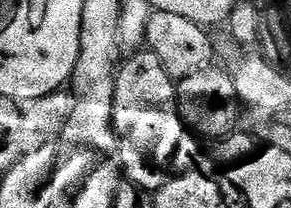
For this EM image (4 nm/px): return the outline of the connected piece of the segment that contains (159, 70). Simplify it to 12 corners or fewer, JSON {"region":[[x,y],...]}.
{"region":[[142,49],[115,77],[126,182],[157,192],[185,134],[177,83]]}

